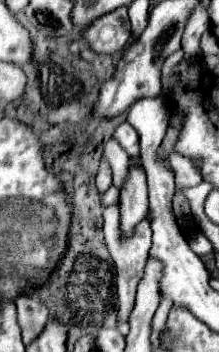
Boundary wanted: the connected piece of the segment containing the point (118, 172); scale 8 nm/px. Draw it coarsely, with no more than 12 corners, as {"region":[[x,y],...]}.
{"region":[[114,138],[104,146],[113,185],[124,182],[130,157]]}

